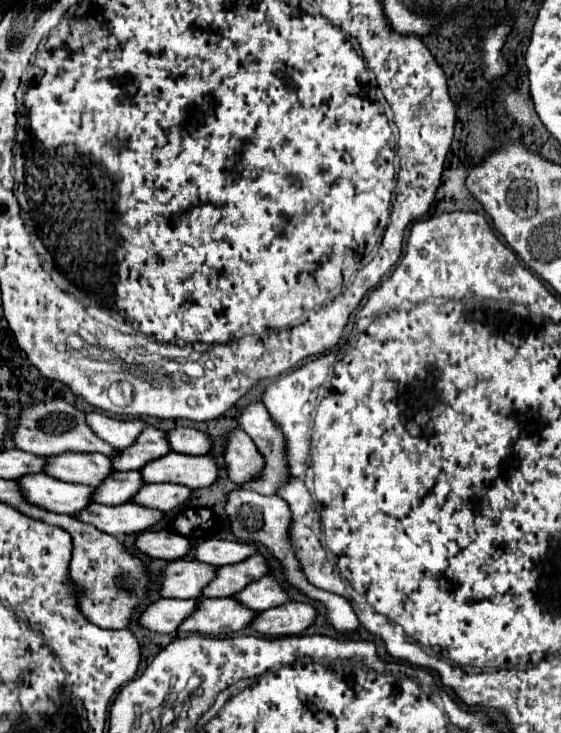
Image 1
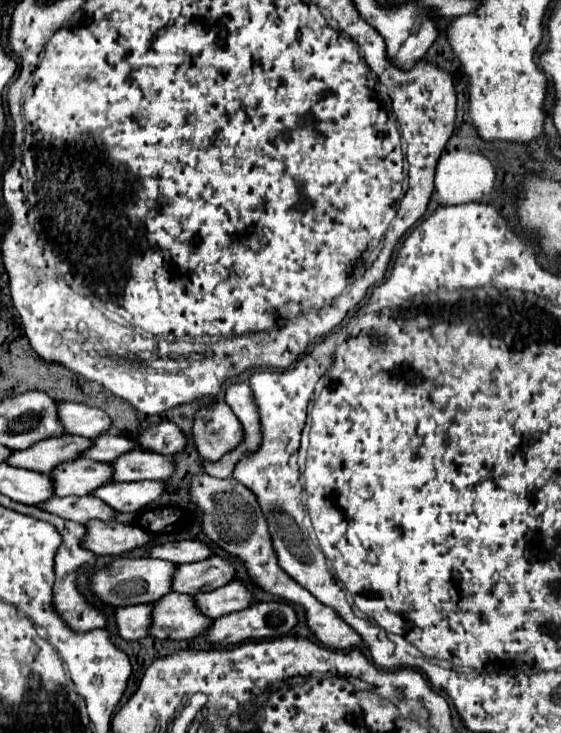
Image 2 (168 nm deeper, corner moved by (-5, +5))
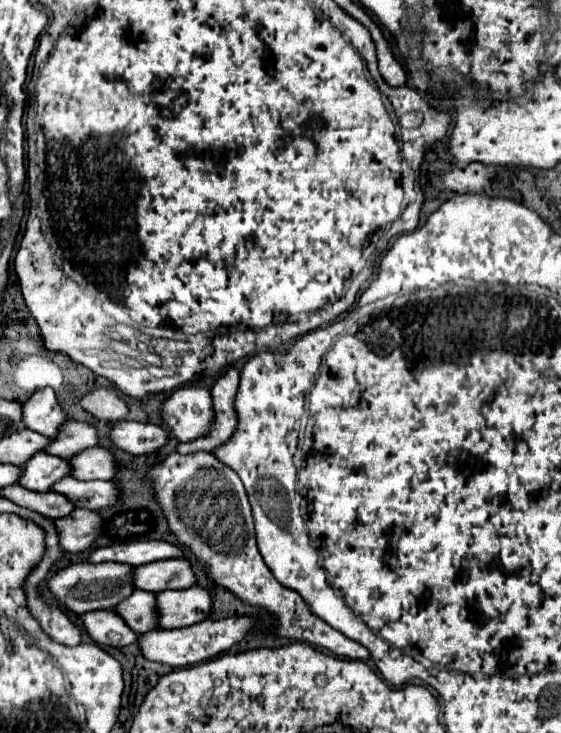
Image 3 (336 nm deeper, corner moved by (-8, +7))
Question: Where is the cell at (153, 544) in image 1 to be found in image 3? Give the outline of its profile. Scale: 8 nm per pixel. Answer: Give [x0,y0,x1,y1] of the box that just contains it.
[54,509,104,553]

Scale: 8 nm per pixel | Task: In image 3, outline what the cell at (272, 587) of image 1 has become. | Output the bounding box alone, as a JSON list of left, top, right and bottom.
[156,587,212,629]

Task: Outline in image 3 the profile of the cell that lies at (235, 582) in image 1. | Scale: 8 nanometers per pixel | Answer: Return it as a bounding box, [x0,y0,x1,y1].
[130,559,196,591]

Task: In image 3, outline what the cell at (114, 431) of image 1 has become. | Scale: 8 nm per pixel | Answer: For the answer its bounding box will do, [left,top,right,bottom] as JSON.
[22,389,68,435]

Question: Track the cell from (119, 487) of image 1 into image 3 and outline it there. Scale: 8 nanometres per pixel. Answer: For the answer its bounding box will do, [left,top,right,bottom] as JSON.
[18,451,70,491]

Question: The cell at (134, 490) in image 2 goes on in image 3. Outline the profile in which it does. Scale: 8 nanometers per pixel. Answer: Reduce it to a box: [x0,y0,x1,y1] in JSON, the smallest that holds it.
[50,477,120,511]

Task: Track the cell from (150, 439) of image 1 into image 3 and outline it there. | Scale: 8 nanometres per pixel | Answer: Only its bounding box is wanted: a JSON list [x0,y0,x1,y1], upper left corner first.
[44,419,98,459]

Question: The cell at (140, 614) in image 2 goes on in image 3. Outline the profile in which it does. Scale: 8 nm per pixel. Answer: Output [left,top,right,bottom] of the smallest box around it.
[80,611,138,647]

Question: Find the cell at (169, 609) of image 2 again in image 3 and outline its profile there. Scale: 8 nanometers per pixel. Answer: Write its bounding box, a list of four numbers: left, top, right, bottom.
[116,589,156,635]

